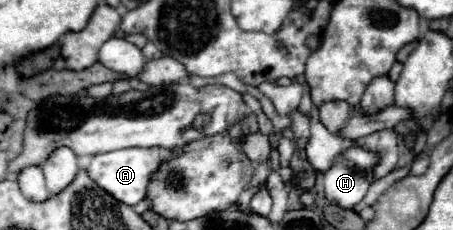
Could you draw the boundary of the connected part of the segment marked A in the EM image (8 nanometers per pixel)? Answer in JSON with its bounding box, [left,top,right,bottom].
[87,148,161,206]

